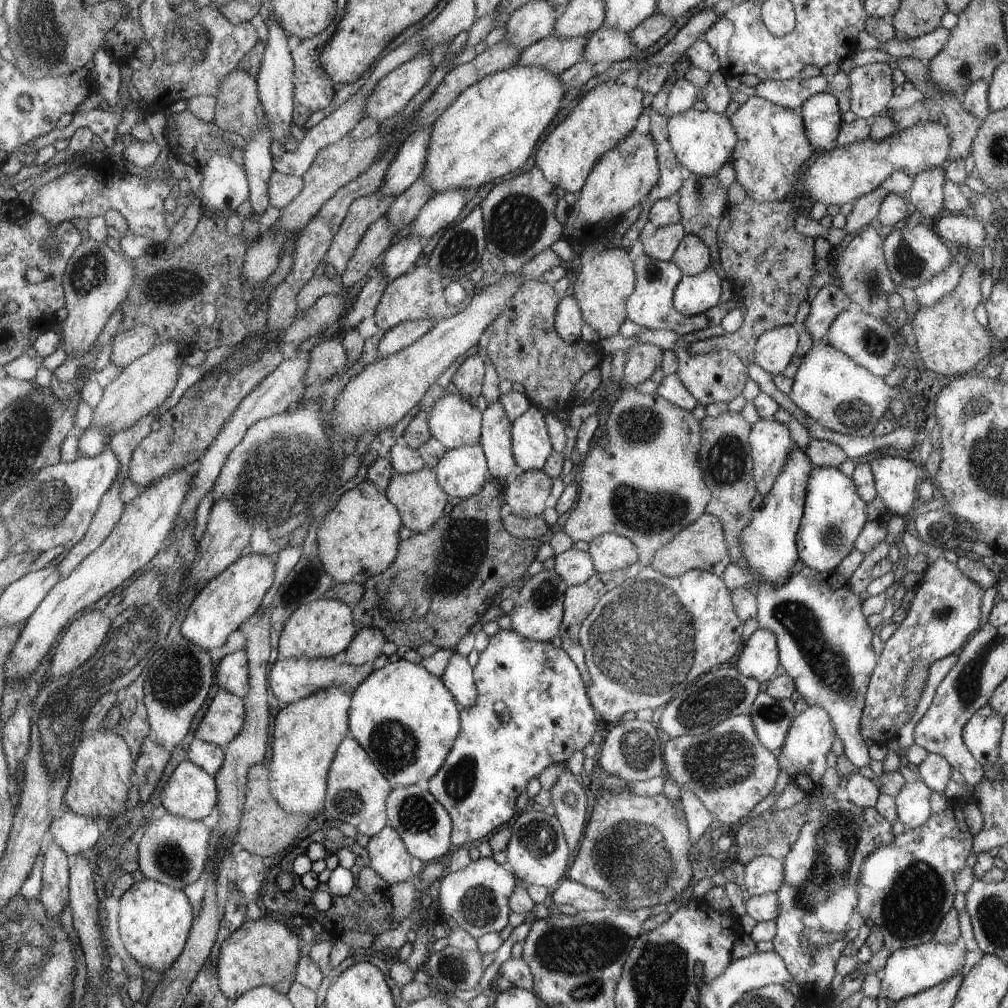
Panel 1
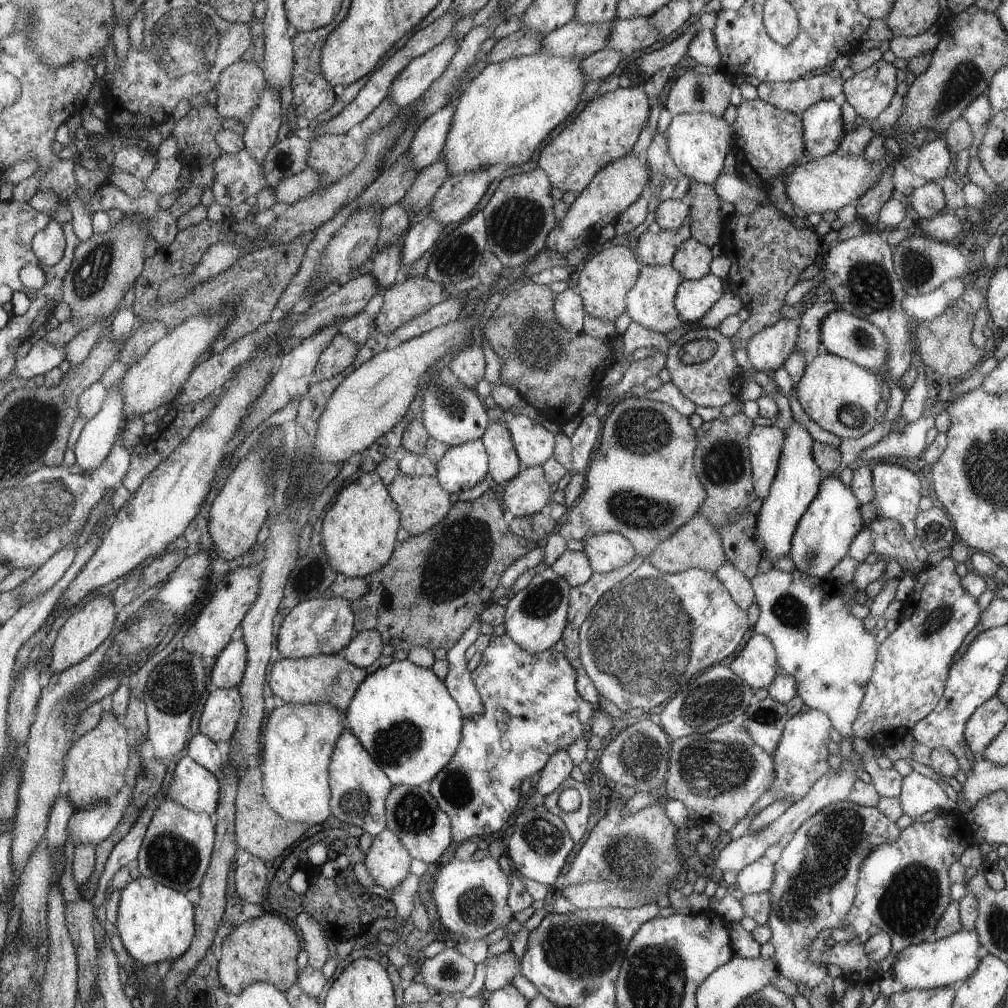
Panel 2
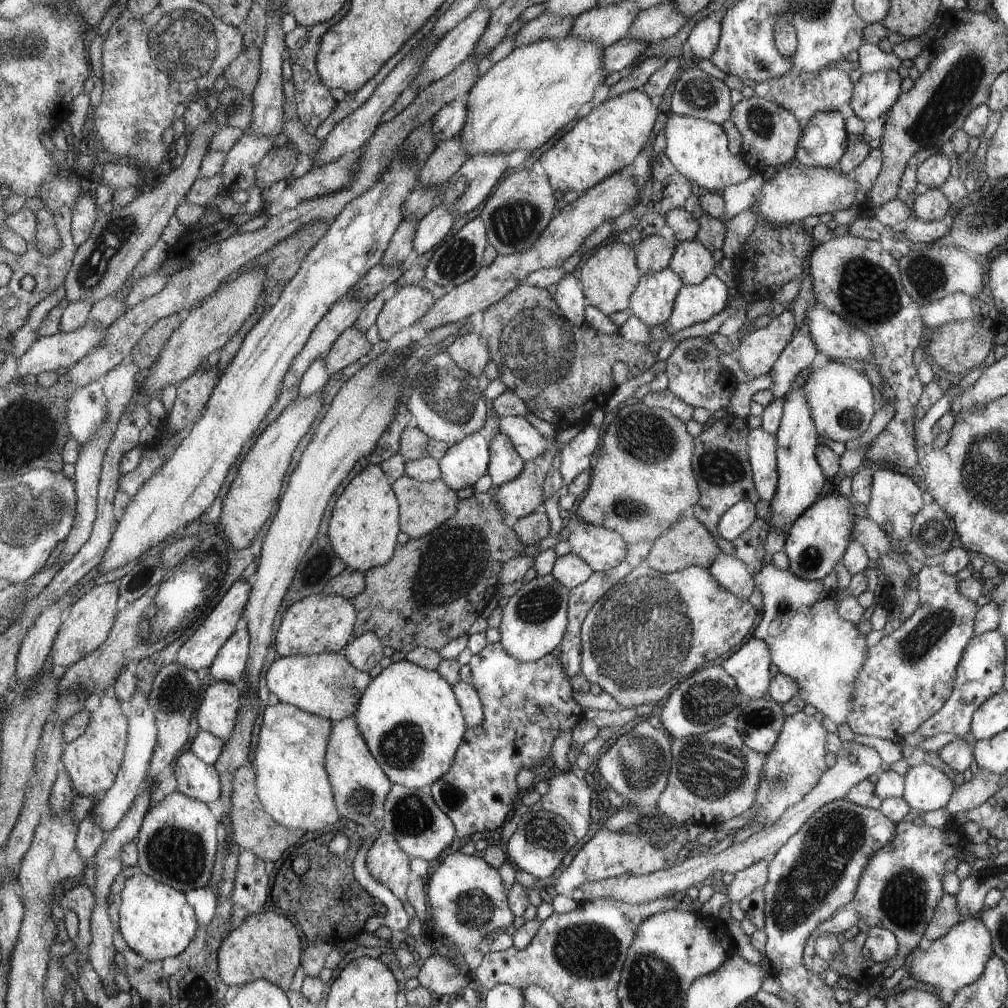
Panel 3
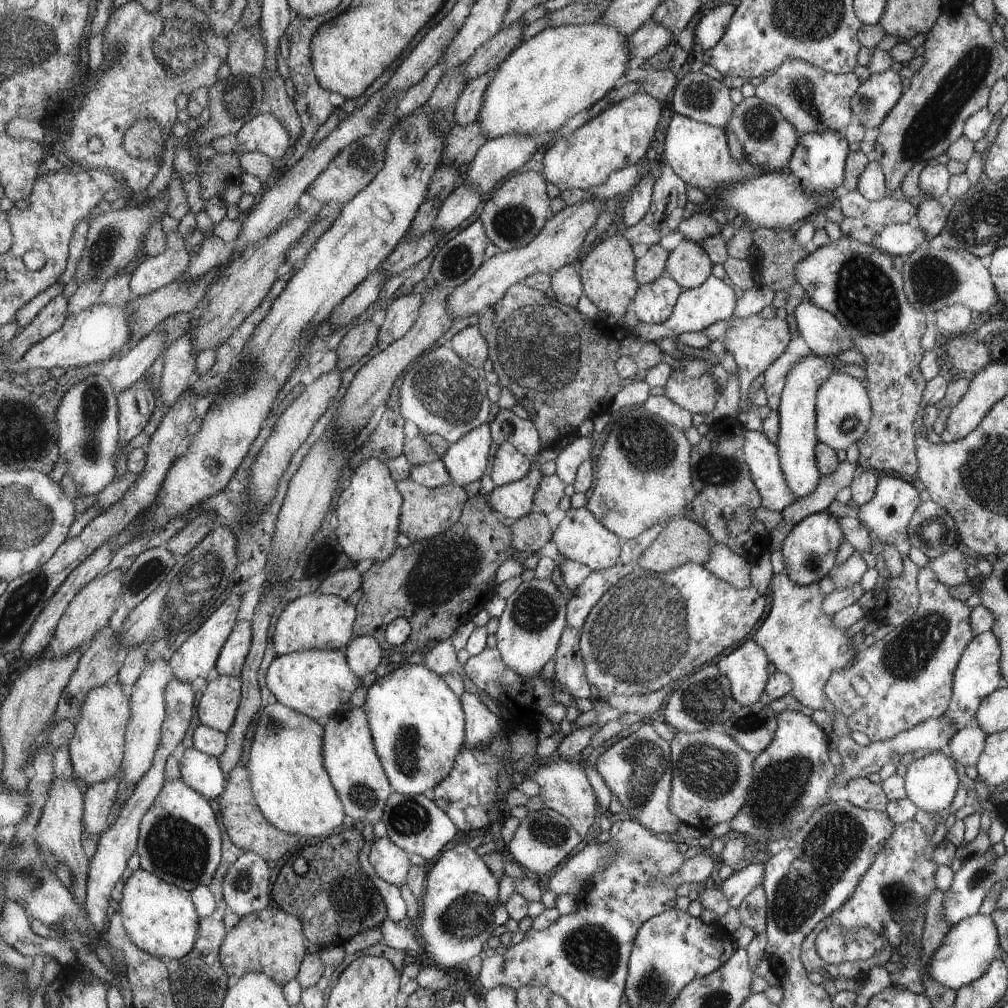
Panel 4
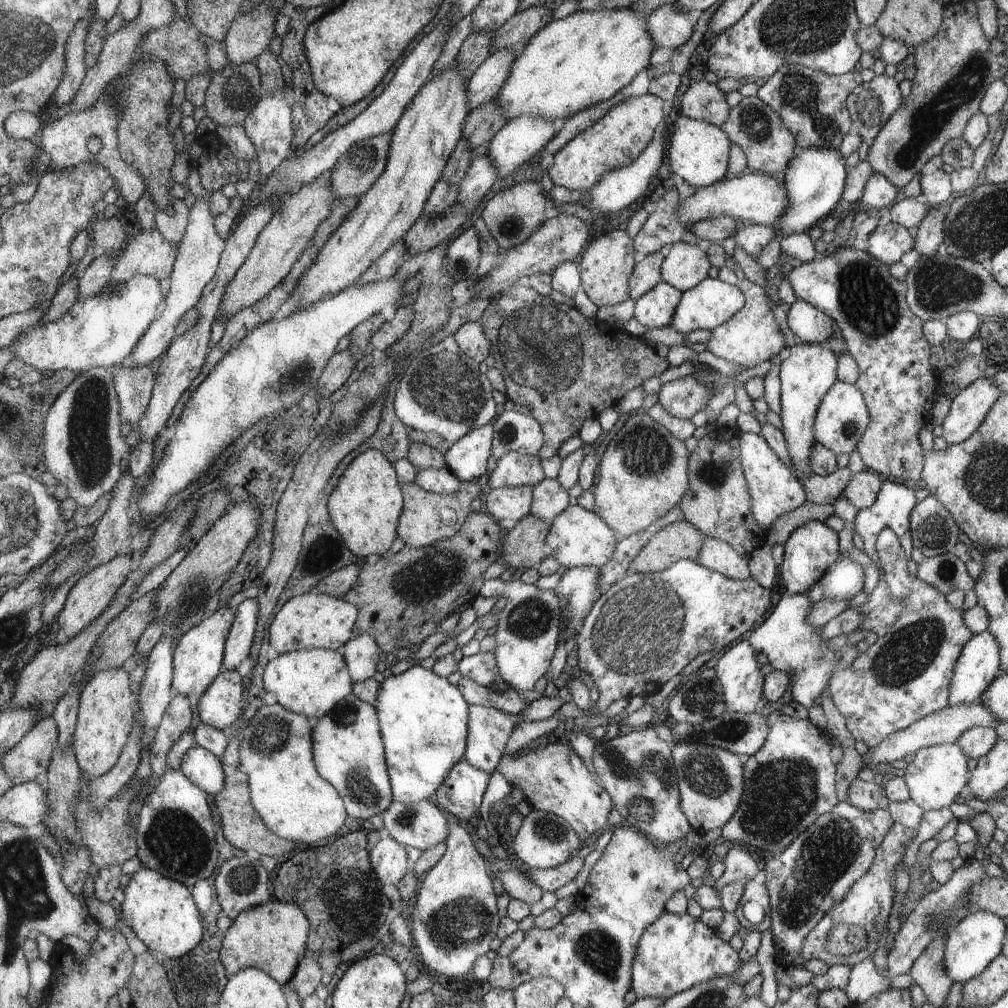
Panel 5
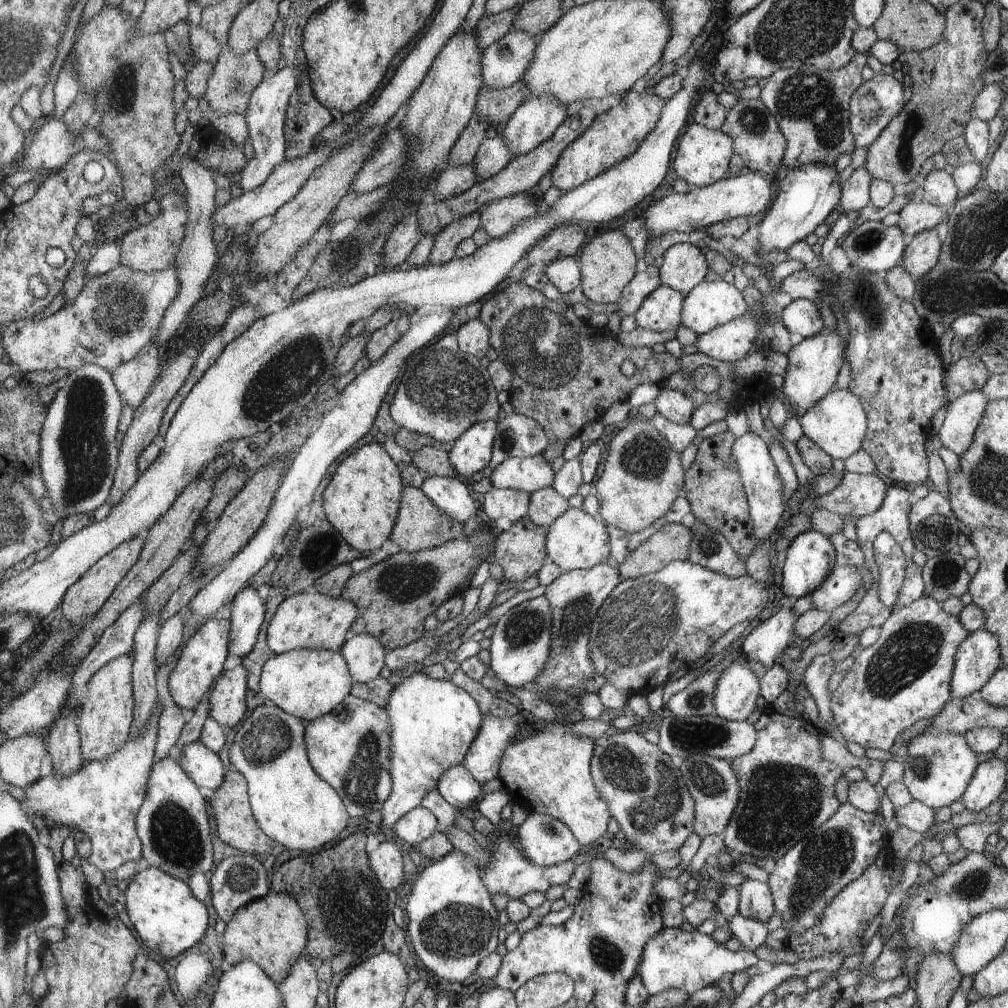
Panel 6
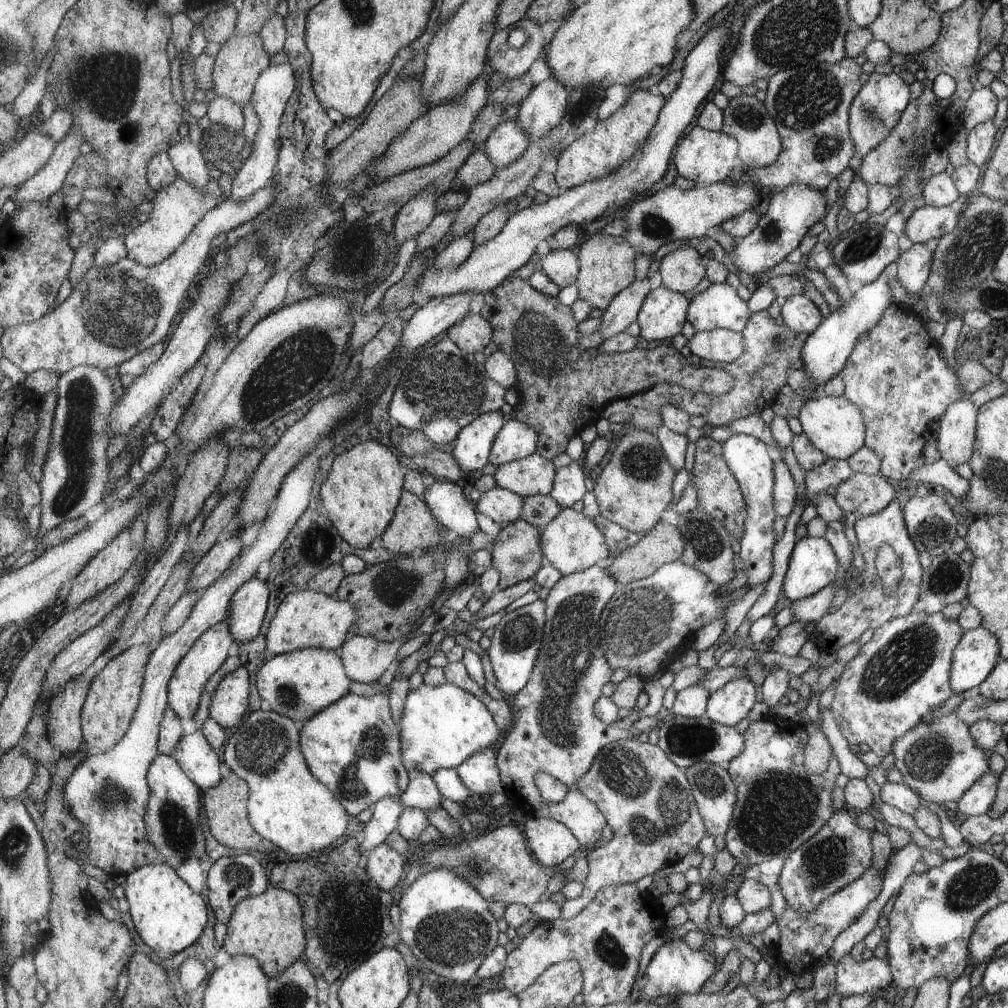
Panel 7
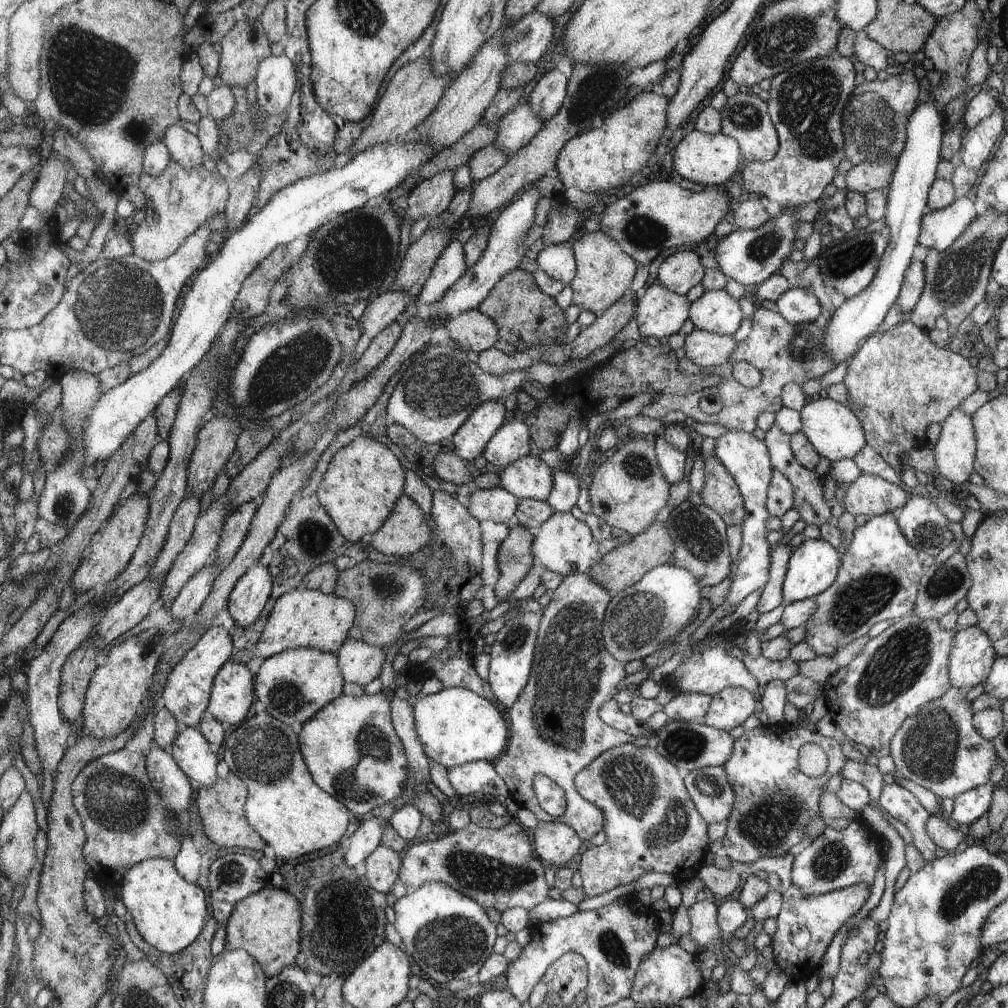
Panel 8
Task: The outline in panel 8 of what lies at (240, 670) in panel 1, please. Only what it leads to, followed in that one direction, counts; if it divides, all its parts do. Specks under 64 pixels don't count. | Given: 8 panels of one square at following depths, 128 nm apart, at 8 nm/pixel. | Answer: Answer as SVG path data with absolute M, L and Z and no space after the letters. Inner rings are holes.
M260 562L240 577L227 600L228 612L239 628L245 629L258 620L270 598L272 587L269 567Z

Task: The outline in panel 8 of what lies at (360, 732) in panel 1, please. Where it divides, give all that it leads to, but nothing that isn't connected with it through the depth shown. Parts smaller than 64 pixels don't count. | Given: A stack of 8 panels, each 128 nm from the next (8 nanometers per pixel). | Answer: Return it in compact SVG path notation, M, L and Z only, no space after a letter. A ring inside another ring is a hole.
M444 687L436 694L418 694L411 707L415 729L429 762L435 761L449 769L482 759L492 762L506 751L510 738L501 707L471 689ZM374 816L370 820L362 821L364 824L342 841L342 850L345 852L345 861L350 867L367 859L382 844L383 832L389 825L388 819Z

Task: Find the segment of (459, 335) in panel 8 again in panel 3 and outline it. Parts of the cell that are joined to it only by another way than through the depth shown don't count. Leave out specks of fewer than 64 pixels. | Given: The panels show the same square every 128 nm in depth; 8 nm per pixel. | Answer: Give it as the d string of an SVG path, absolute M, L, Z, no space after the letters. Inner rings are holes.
M467 334L458 337L447 351L453 360L464 372L472 376L480 376L491 360L490 349L487 347L487 340L478 334Z

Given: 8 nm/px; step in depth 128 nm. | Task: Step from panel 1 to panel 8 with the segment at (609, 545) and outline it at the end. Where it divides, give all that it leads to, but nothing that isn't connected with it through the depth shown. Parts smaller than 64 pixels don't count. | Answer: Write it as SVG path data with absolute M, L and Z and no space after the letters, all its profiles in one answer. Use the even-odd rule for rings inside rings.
M552 513L542 524L534 540L536 560L544 569L560 573L563 577L572 573L590 571L603 558L602 546L589 524L576 519L572 513Z

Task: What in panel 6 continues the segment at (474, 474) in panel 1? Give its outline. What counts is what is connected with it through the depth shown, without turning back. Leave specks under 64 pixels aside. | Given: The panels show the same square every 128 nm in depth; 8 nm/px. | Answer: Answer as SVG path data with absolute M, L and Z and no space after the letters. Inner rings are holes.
M487 420L480 424L473 424L460 435L452 445L450 461L458 476L470 478L476 472L482 472L494 452L495 438L499 424L495 420Z

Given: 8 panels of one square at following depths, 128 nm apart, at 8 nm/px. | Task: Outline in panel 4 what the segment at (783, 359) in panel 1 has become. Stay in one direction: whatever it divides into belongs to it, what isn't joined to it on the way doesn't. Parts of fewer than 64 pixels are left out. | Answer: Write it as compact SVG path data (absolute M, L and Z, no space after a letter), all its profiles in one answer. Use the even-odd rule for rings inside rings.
M756 314L747 319L734 319L730 321L730 329L726 331L722 338L726 352L734 356L739 368L739 381L742 382L742 392L748 392L748 386L752 381L763 374L780 355L784 354L790 346L791 337L794 334L792 320L773 317L765 319L761 314Z

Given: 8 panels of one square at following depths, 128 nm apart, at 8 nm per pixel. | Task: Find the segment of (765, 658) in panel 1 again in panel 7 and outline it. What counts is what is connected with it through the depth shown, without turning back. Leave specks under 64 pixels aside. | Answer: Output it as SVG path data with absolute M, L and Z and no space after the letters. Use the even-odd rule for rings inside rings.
M748 677L732 680L726 687L710 693L705 715L712 721L734 727L754 706L756 684Z

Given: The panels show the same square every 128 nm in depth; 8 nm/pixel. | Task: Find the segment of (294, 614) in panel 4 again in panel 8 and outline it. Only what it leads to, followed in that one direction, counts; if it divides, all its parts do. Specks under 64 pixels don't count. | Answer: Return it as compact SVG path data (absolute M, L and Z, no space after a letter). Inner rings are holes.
M292 589L276 601L256 648L253 651L235 651L229 660L246 664L252 658L266 660L279 652L300 647L320 649L322 652L336 654L348 639L348 631L352 628L355 616L354 603L344 597L336 596L334 593L326 594L314 589Z

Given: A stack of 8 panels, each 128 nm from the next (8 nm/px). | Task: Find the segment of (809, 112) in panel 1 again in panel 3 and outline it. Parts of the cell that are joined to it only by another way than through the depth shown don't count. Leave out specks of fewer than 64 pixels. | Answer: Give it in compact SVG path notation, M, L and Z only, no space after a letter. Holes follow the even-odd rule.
M838 111L816 114L804 127L796 160L807 167L834 167L843 158L848 134Z

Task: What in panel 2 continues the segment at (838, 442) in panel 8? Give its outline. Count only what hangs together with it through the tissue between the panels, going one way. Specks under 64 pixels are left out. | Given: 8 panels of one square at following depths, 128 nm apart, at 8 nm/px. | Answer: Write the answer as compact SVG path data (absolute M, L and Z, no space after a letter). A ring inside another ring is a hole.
M824 351L808 359L804 374L796 384L795 396L811 420L844 440L860 438L876 424L876 406L882 398L880 390L876 374L856 366L851 360Z

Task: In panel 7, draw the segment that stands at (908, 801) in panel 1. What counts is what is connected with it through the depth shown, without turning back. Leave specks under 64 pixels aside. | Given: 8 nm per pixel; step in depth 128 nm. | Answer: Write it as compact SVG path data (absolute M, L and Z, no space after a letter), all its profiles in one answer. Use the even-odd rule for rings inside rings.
M956 712L920 720L912 731L896 740L892 754L896 768L904 776L904 783L923 800L945 806L946 802L957 802L976 780L988 772L988 759L970 735L970 725L958 718Z

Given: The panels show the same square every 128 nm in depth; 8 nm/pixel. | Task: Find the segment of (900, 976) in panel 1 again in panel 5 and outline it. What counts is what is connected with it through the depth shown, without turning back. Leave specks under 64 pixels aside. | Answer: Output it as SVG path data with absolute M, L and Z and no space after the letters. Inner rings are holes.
M974 911L966 915L945 936L943 963L946 974L954 983L964 984L976 978L1002 952L1002 940L1006 934L1005 920L994 913Z

